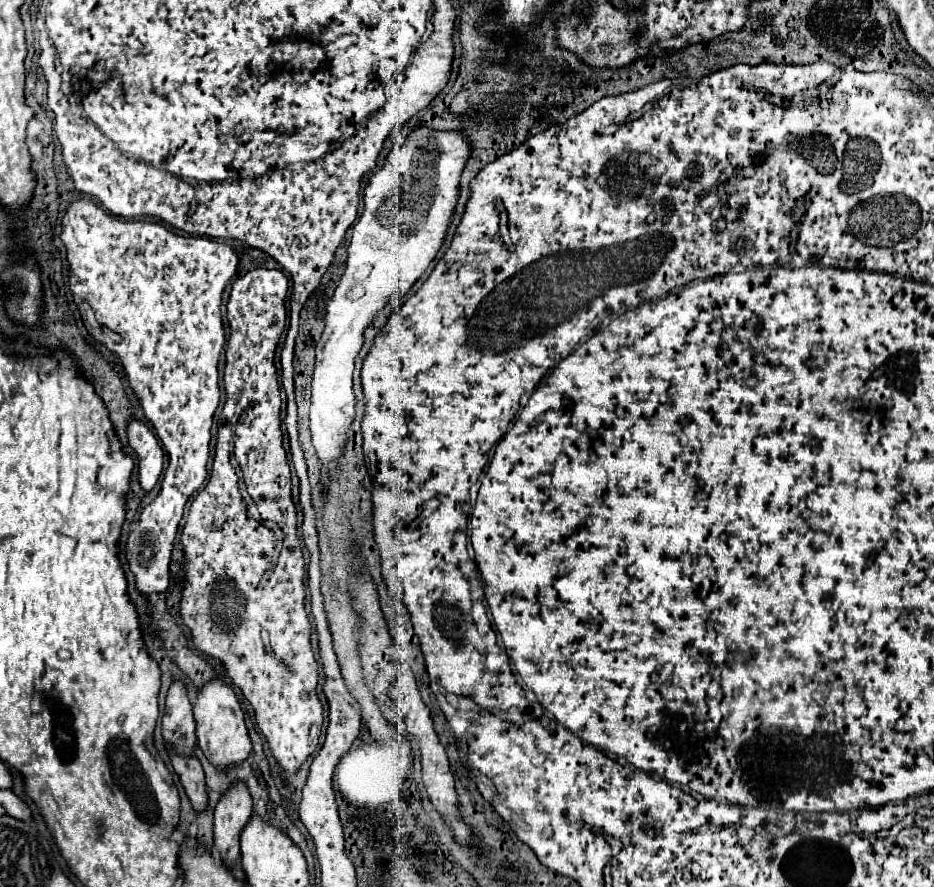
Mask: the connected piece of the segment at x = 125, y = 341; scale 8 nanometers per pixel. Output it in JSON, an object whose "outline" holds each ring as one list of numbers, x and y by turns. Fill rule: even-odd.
{"outline":[[76,199,62,219,62,241,70,261,70,291,80,311,90,307,94,321,90,335,106,345,122,363,130,387,138,395,146,419,154,425,164,449,168,453,168,469,158,497,142,509,138,531,128,537,128,563,136,575,138,591,152,595,162,593,170,585,170,559,172,543,184,513,186,501,198,491,208,475,208,449,212,417,220,403,218,387,218,357,226,343,222,327,222,293,230,277,236,273,238,257,230,245,204,239,182,237,168,231,160,223,150,221,124,221,114,219,110,213,94,205,90,199]]}

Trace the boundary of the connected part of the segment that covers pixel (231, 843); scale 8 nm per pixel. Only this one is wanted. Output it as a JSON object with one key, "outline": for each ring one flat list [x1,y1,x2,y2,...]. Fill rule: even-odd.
{"outline":[[234,781,220,797,214,809,214,847,230,869,236,869,240,857,240,831,252,817,252,795,244,783]]}

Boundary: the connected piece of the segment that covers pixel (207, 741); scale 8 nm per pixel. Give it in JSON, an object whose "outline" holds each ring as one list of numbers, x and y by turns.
{"outline":[[214,677,212,683,206,683,202,689,198,689,198,695,192,707,194,707,194,719,196,719,198,745,204,751,204,755,210,759,210,763,214,763,216,767,228,767,232,763,242,763,250,755,252,741,244,725,242,707,232,687,224,685,222,679]]}

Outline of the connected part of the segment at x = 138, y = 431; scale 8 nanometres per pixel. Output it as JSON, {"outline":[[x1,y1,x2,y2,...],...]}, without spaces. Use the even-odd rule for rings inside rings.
{"outline":[[132,421,128,425,128,441,130,441,130,447,138,455,140,485,144,491,150,491,162,473,164,451,156,435,142,421]]}

